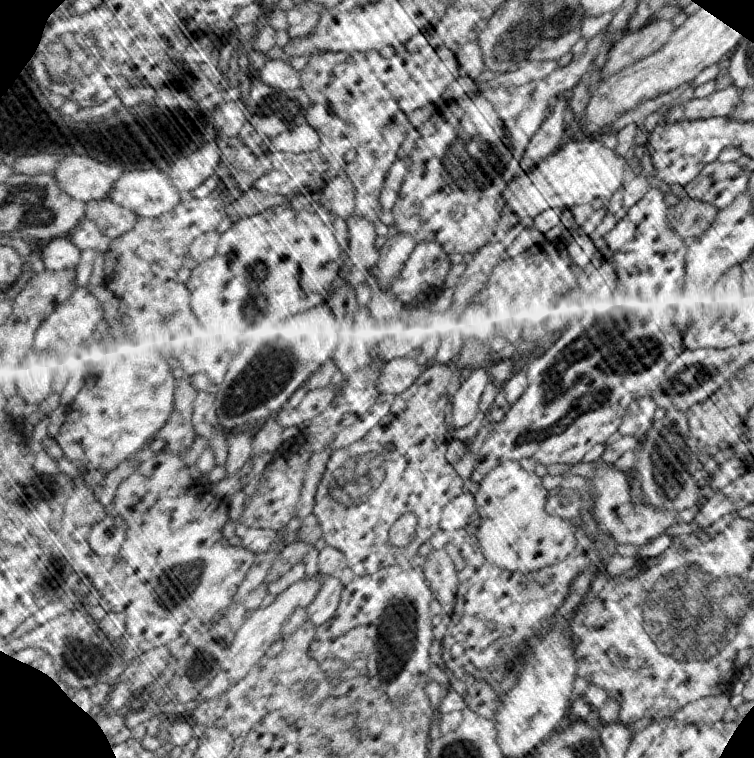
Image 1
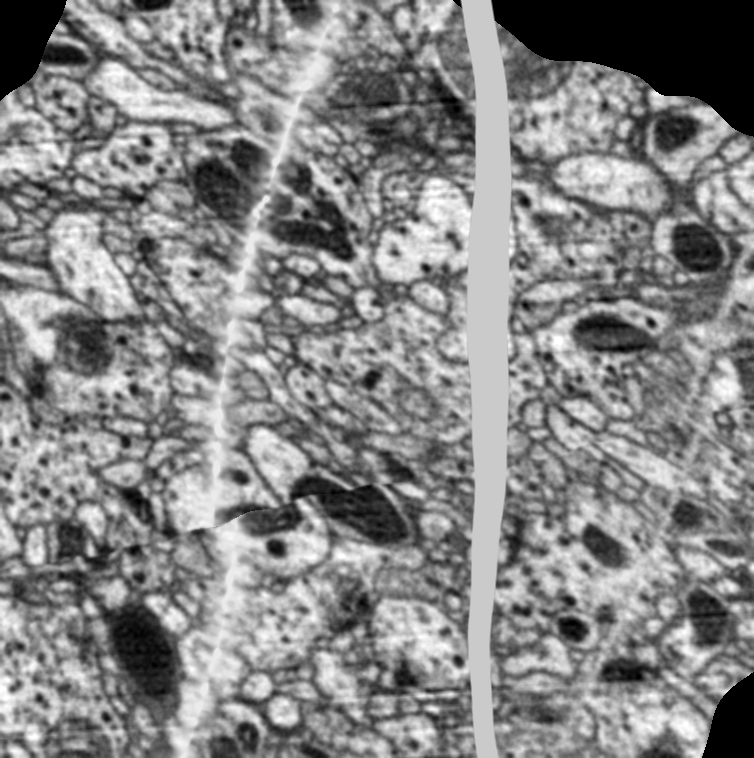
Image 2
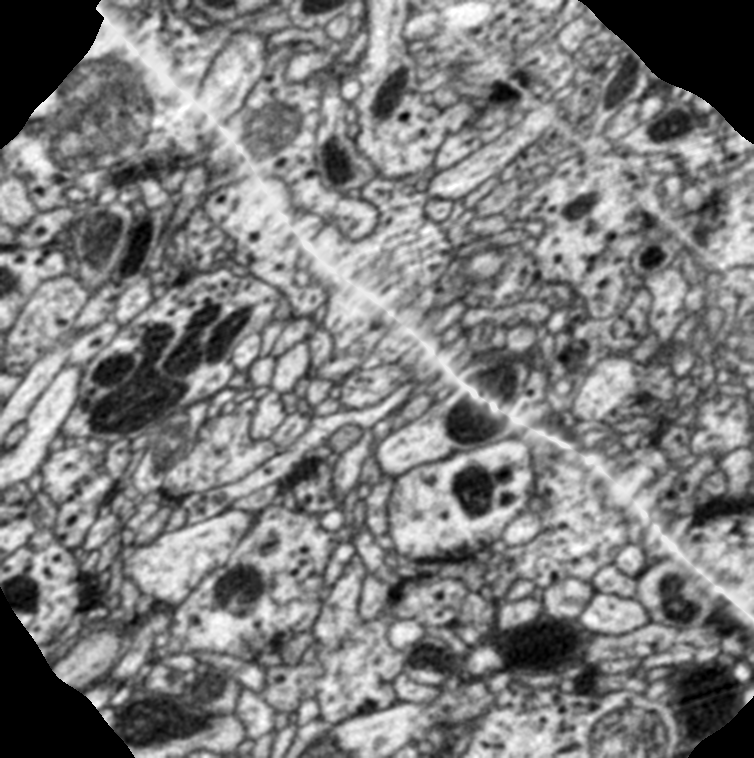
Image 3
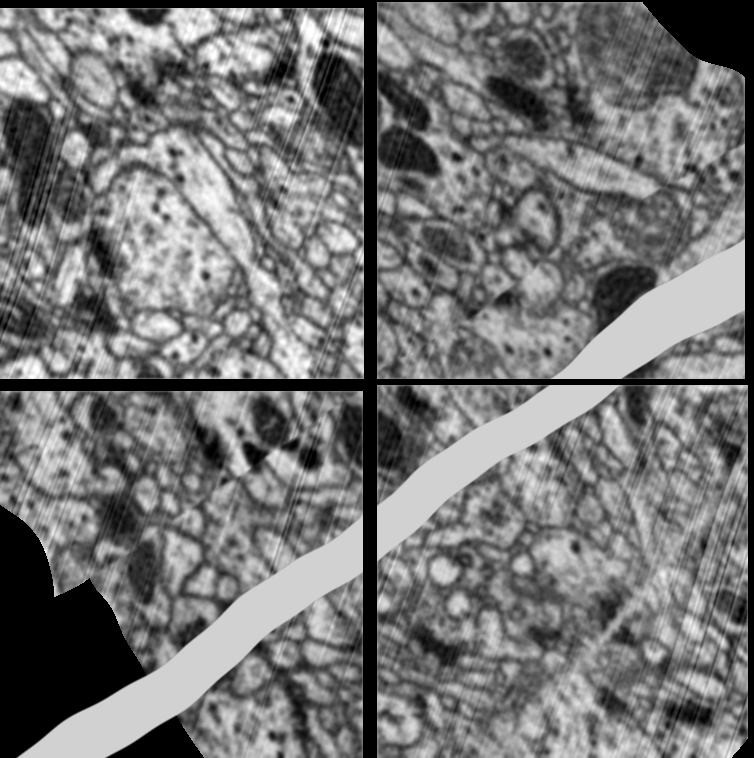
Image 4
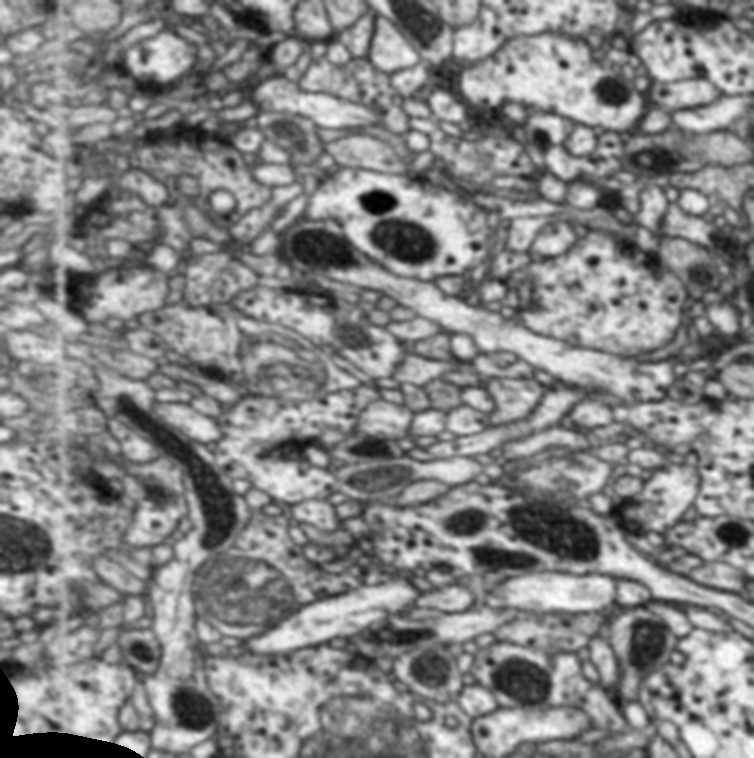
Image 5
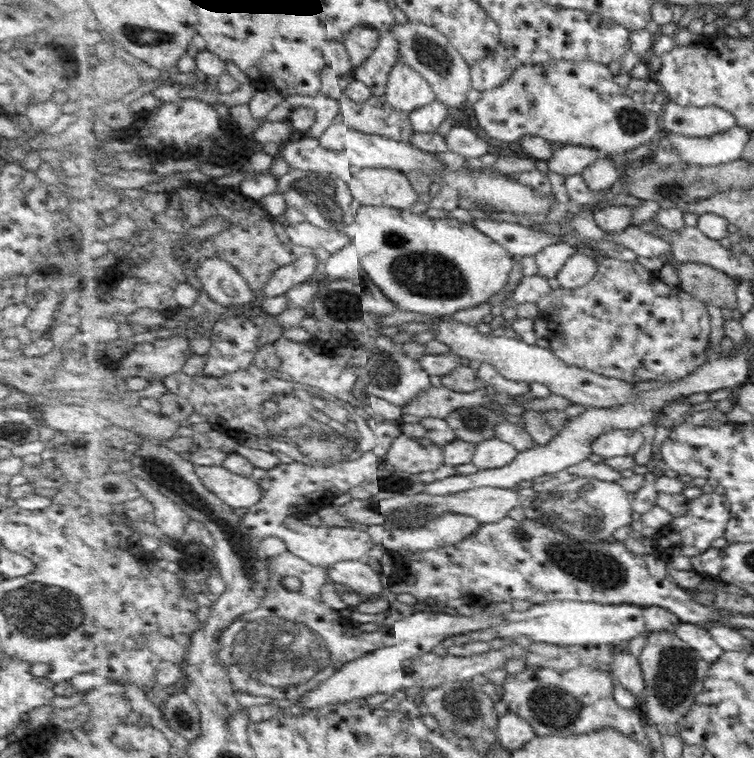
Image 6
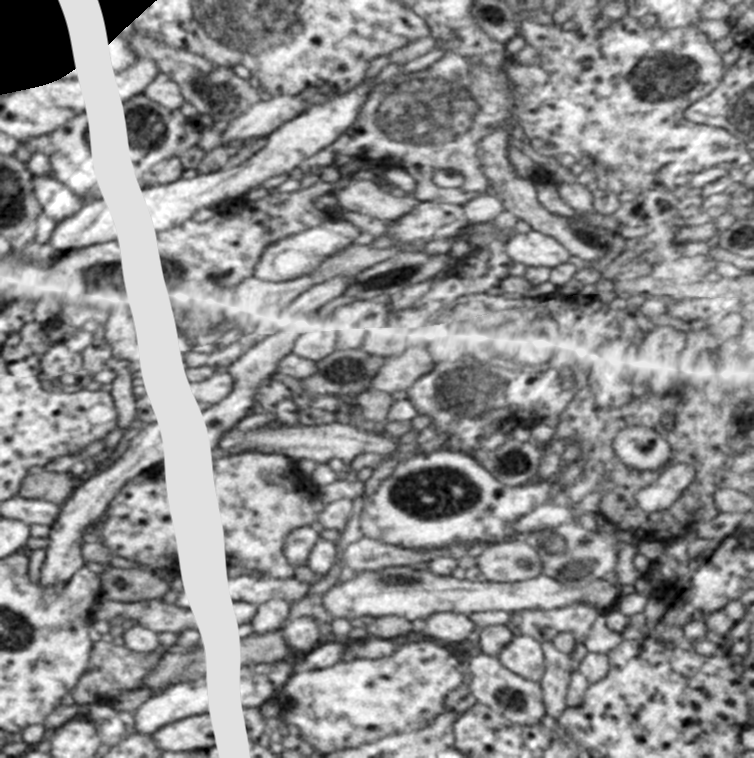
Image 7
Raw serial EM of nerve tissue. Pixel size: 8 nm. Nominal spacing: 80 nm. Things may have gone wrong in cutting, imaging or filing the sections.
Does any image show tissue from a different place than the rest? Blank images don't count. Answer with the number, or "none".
none

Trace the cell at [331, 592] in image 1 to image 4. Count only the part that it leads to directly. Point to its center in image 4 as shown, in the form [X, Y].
[668, 444]

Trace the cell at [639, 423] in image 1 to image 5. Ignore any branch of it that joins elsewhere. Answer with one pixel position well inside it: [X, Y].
[454, 598]

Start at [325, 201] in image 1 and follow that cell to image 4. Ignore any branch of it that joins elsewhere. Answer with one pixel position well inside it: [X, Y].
[123, 344]

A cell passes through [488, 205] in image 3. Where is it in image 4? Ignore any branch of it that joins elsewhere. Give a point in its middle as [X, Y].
[608, 491]

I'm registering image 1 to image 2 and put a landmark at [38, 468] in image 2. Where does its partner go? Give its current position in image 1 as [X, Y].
[361, 96]

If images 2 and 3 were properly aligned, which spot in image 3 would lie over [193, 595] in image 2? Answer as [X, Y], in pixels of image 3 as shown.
[509, 584]

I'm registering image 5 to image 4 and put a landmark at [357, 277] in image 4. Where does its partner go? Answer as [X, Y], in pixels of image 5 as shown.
[427, 402]

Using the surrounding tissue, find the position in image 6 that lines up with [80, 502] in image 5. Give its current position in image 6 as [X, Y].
[115, 567]

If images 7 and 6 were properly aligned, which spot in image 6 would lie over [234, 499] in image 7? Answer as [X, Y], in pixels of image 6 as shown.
[624, 334]

